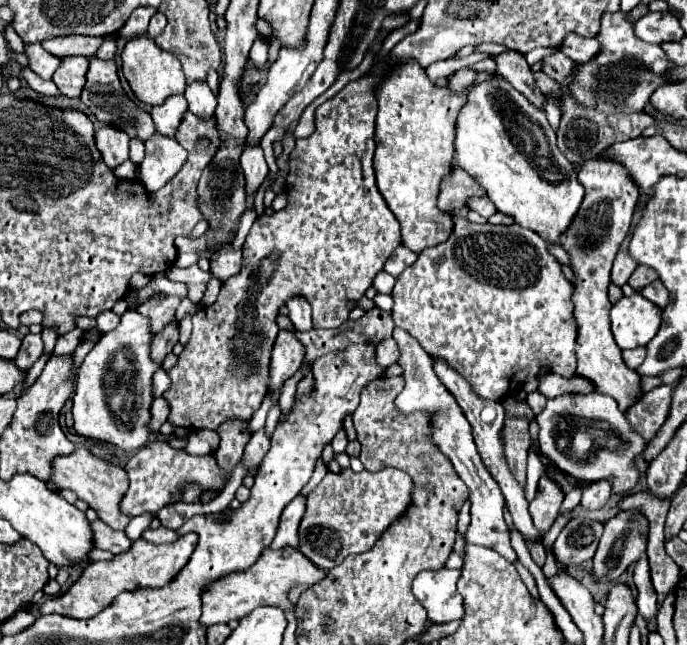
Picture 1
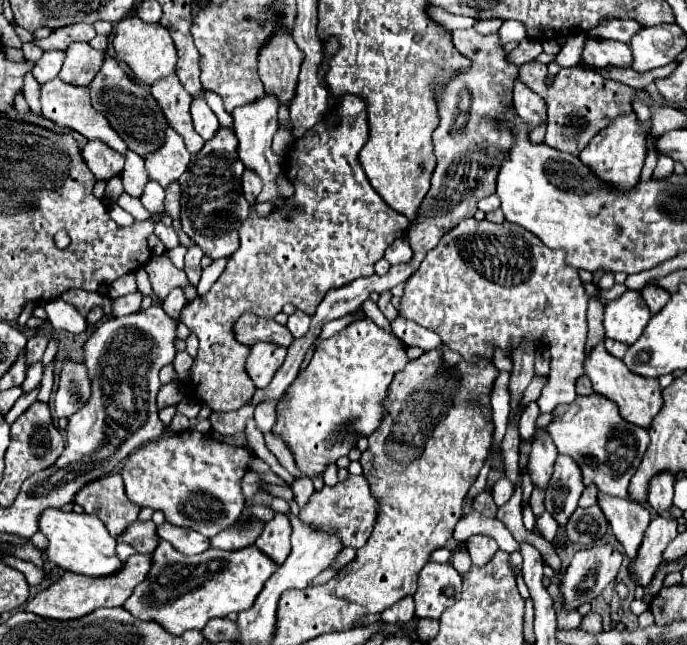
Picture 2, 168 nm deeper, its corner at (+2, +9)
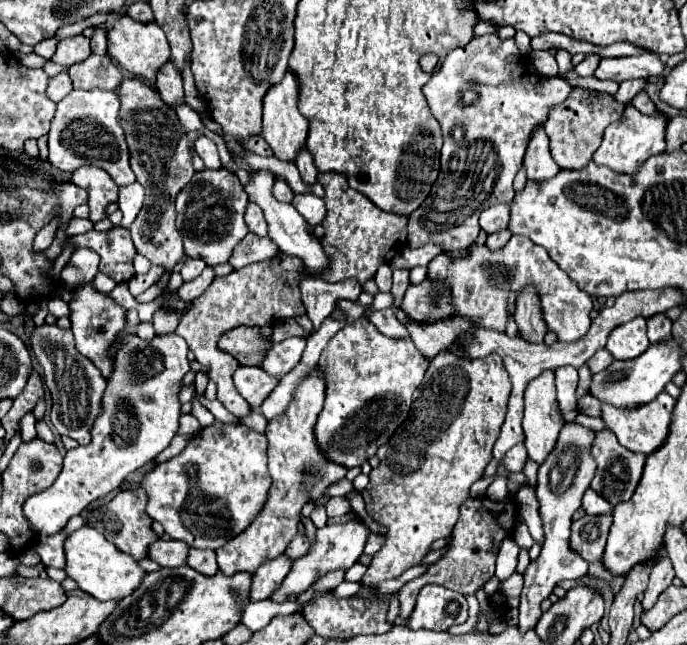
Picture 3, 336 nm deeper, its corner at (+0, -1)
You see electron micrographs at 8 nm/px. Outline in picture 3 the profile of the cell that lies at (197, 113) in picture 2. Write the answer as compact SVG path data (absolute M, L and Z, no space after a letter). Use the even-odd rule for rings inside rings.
M198 137L196 139L196 153L200 155L200 159L204 161L206 169L220 169L220 153L218 153L218 147L212 139L208 137Z

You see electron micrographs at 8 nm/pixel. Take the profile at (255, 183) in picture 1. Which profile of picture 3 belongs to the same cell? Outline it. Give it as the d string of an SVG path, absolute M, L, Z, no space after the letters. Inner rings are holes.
M248 203L246 225L248 225L248 231L258 235L258 237L266 237L268 235L268 223L266 223L266 219L262 215L262 209L256 203Z

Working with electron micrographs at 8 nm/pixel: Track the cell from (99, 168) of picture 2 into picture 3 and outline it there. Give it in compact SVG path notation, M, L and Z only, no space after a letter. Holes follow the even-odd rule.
M84 165L84 167L80 167L80 169L76 169L72 173L70 181L74 185L86 189L86 193L88 193L88 207L90 207L88 219L92 223L104 219L106 217L106 207L110 203L118 201L118 187L116 187L116 183L100 167Z

